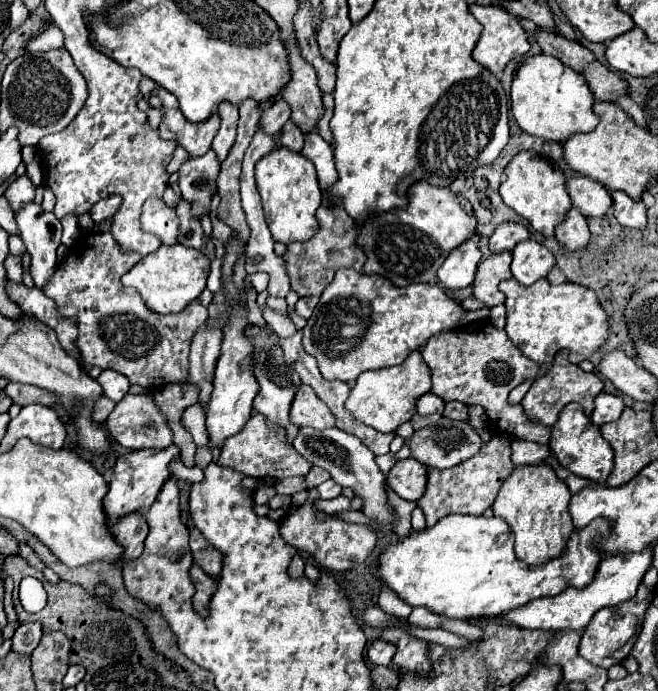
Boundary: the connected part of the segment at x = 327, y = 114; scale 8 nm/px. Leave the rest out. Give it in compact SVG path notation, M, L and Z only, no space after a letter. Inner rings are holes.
M324 110L324 116L318 122L318 130L324 134L324 140L332 145L334 144L334 136L330 130L330 118L332 118L332 110Z

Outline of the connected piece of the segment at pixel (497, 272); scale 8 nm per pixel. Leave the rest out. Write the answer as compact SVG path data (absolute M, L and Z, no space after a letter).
M492 254L490 258L486 258L484 262L480 262L478 270L476 270L476 278L472 282L474 288L474 296L488 308L504 304L504 294L498 290L498 284L502 280L512 278L510 272L510 262L512 262L512 254Z

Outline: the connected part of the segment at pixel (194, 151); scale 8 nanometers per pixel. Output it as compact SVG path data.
M170 108L164 110L164 118L158 130L160 130L160 138L180 142L180 146L186 148L186 152L192 158L198 158L210 150L218 128L220 128L218 114L212 114L202 124L192 124L184 118L184 114L178 108Z

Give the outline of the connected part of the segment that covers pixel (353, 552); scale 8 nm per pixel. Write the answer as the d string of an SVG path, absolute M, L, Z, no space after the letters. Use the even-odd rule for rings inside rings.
M312 488L310 494L308 494L308 498L304 500L304 504L300 508L296 508L292 514L286 514L280 520L280 534L282 534L282 538L290 546L296 546L298 550L310 554L322 568L330 570L332 574L346 572L346 570L362 564L370 556L370 552L374 550L374 546L378 542L376 530L370 528L370 526L346 522L338 514L330 514L326 518L318 518L316 516L318 510L314 508L314 502L318 498L320 498L318 490Z

